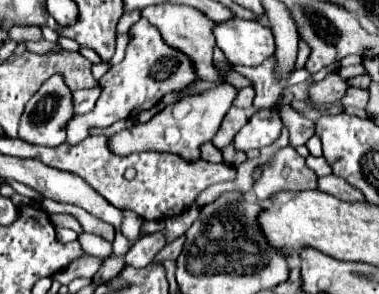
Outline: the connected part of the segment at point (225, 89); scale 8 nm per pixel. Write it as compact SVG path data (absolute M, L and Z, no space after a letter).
M220 84L208 92L186 96L170 106L166 106L162 112L158 112L150 122L146 124L134 124L128 130L122 130L114 136L110 136L110 152L118 156L126 156L132 152L146 152L146 150L158 150L158 152L172 152L180 154L186 160L200 158L200 146L218 132L228 108L232 106L232 100L236 98L238 90L232 84Z

